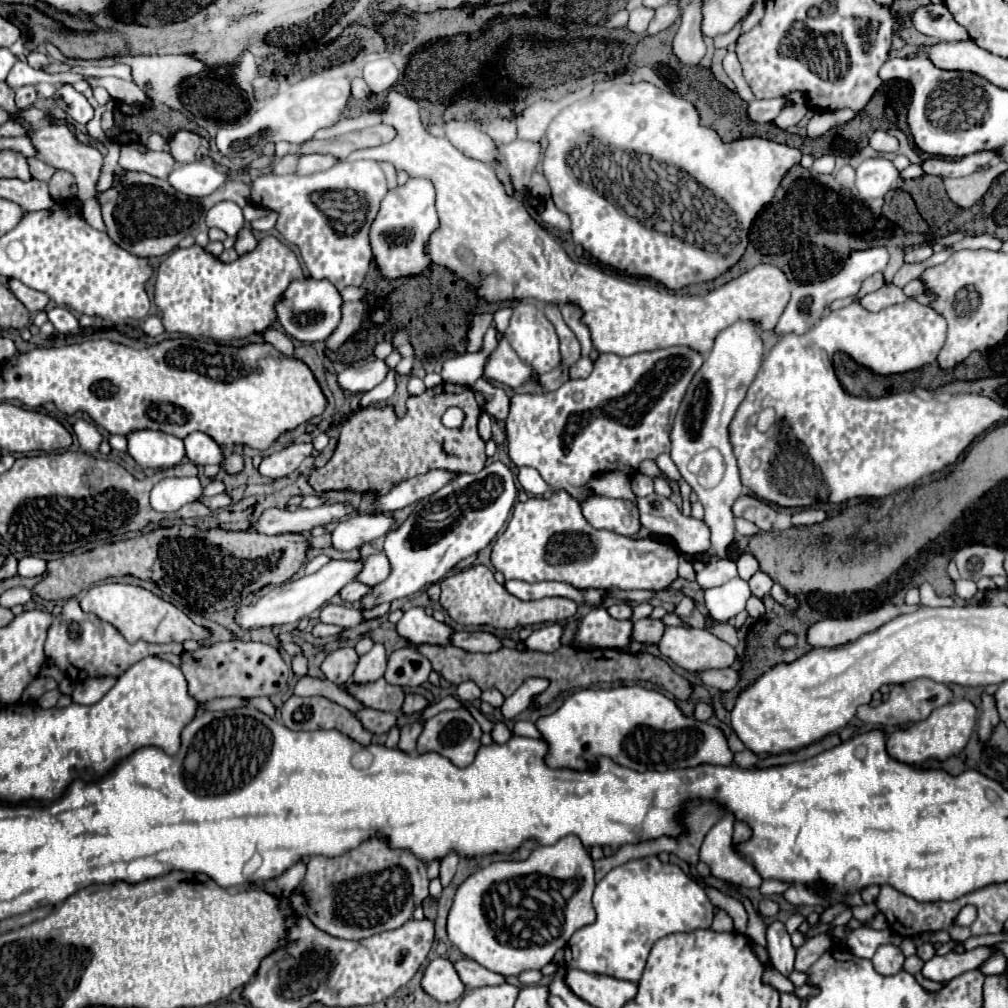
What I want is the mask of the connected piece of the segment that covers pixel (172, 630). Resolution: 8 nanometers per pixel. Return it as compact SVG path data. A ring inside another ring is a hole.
M125 583L95 585L81 595L79 603L81 603L83 611L93 613L99 619L115 625L129 643L135 643L139 639L149 641L149 643L171 643L171 641L183 643L185 639L201 641L209 633L207 629L195 625L179 607L155 597L147 589L135 587L135 585L125 585Z

